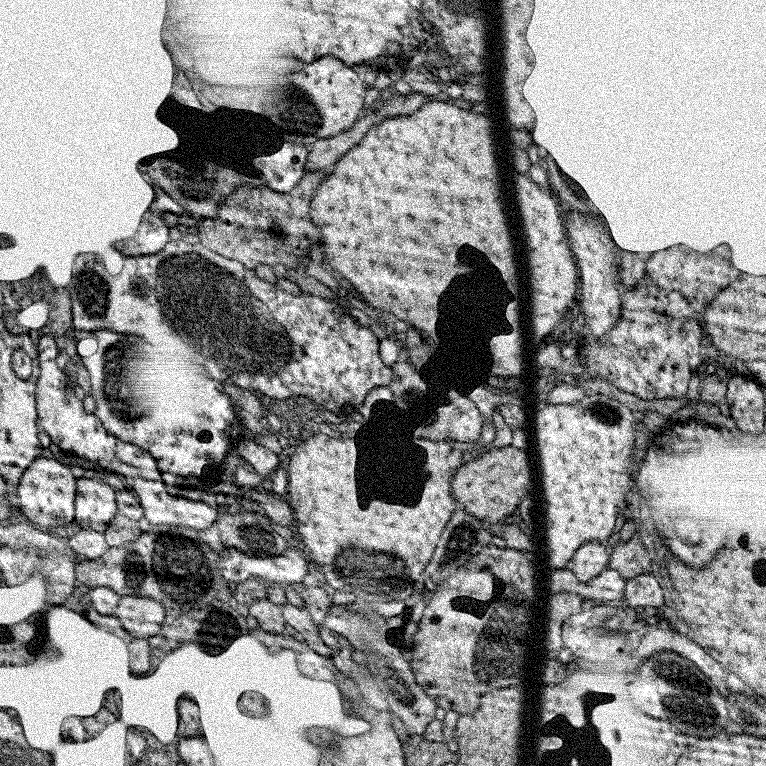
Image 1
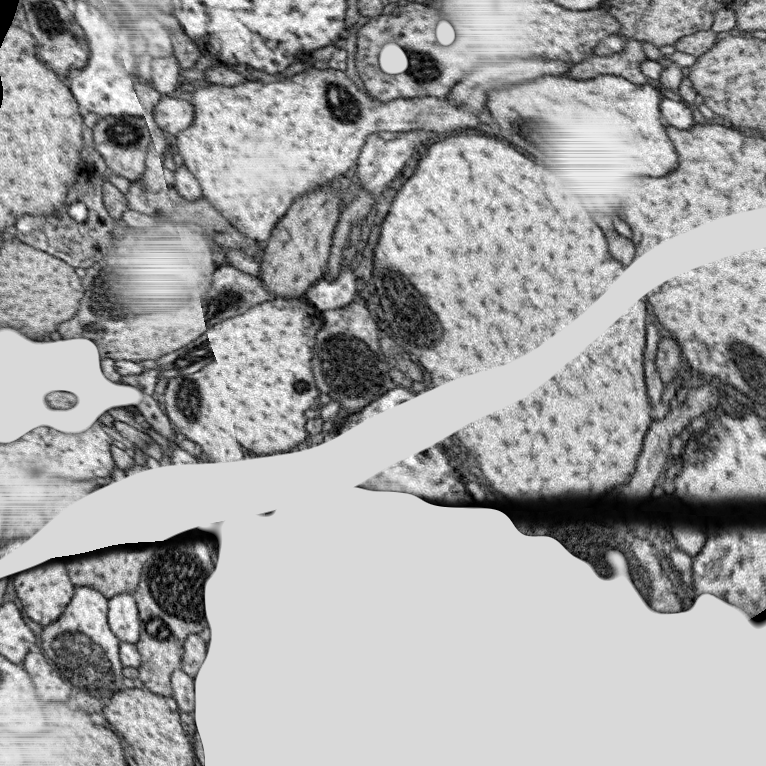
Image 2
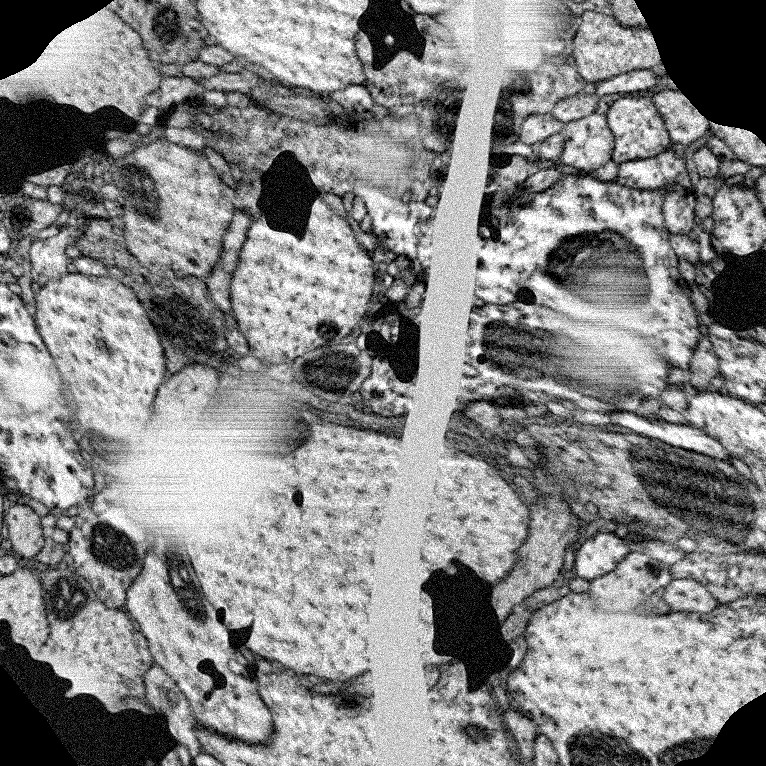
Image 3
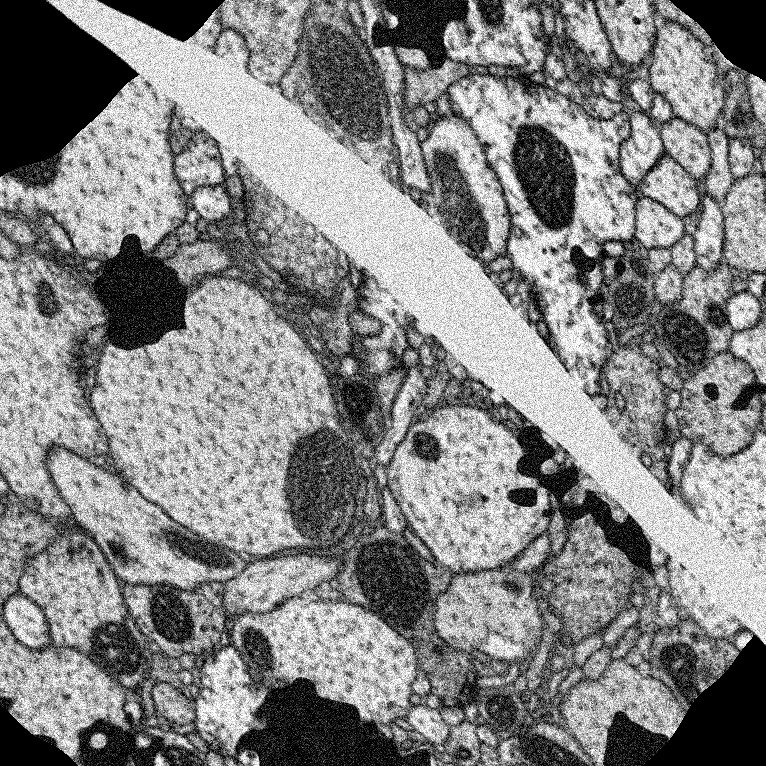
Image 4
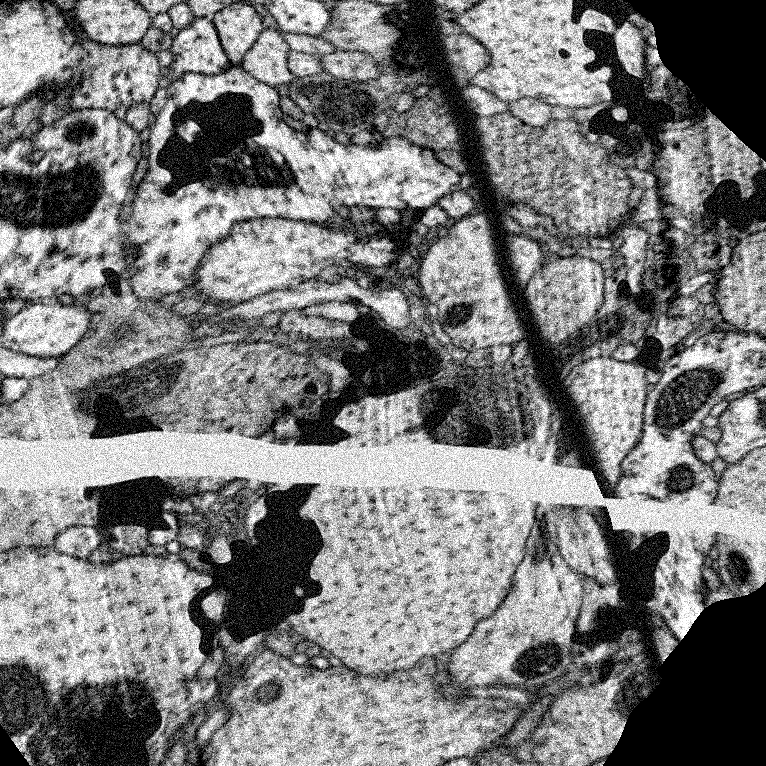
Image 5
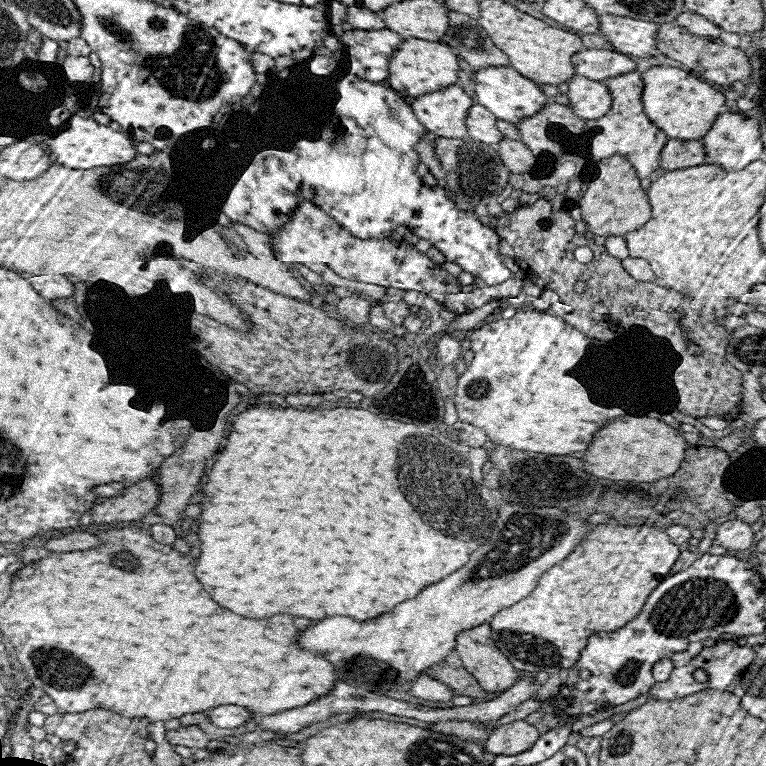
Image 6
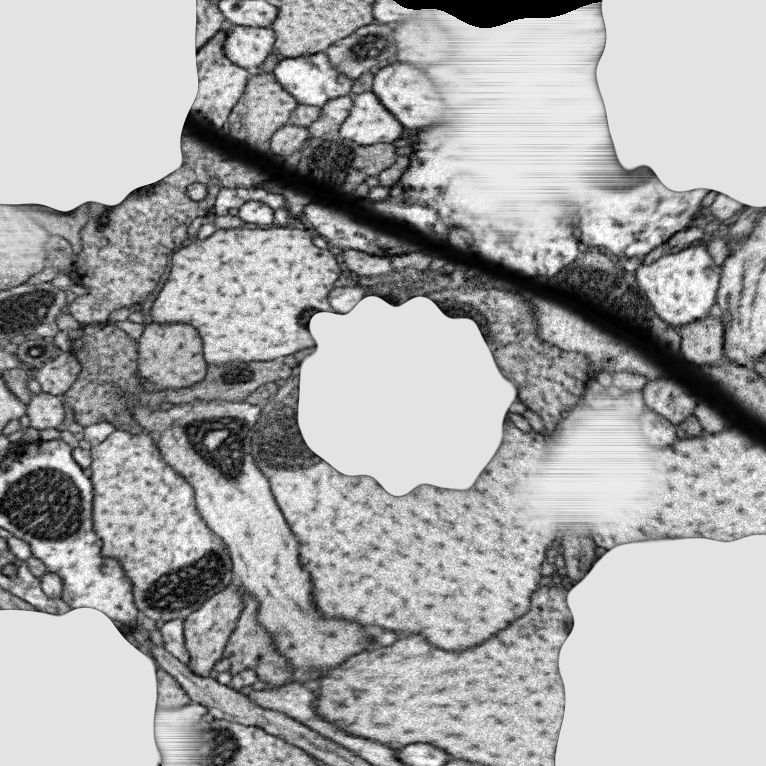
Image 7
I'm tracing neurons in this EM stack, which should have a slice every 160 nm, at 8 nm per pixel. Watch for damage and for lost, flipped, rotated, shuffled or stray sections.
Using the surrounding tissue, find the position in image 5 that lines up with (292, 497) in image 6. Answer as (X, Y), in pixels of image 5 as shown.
(348, 563)

